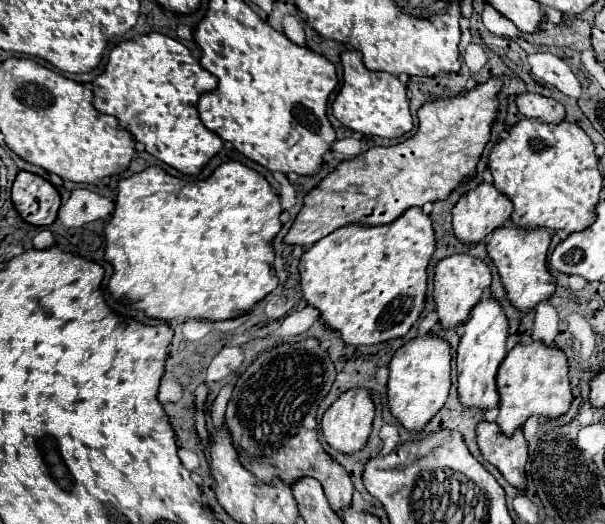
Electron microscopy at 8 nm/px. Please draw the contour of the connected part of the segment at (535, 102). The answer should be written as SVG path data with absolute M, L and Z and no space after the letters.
M539 94L517 96L517 108L523 116L541 120L545 124L559 124L565 118L565 108L559 102Z

